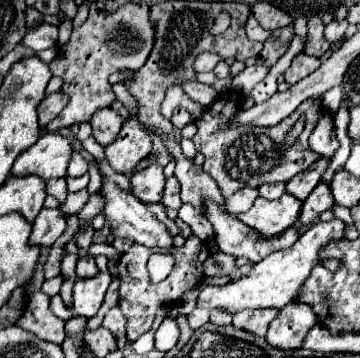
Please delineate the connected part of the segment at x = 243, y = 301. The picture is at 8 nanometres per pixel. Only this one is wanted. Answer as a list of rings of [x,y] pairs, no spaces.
[[[333,219],[329,223],[315,223],[309,231],[305,231],[297,243],[289,249],[281,249],[275,251],[271,255],[267,255],[263,261],[255,263],[253,269],[249,271],[249,275],[243,275],[231,283],[224,286],[207,286],[199,294],[199,307],[205,309],[221,309],[227,313],[237,313],[241,309],[267,309],[267,307],[275,307],[281,309],[287,303],[297,301],[297,293],[299,287],[303,285],[303,281],[309,277],[313,265],[317,265],[317,255],[319,249],[323,245],[327,245],[333,239],[341,239],[343,237],[343,221]]]

